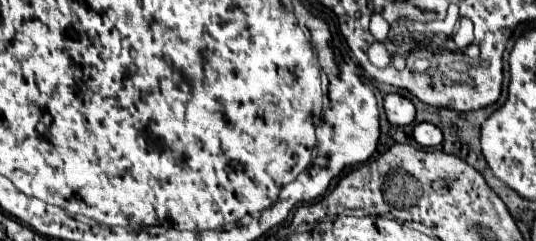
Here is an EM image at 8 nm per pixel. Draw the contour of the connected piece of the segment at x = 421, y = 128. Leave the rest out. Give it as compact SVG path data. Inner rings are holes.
M419 123L413 129L413 139L421 145L421 147L437 147L443 141L441 129L433 123Z

